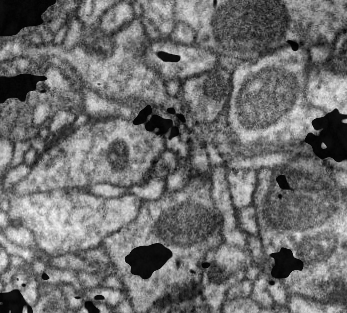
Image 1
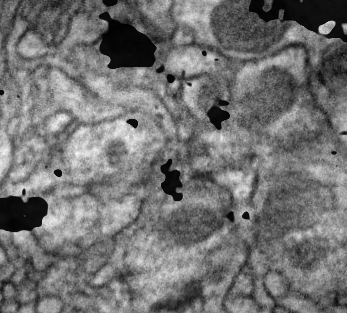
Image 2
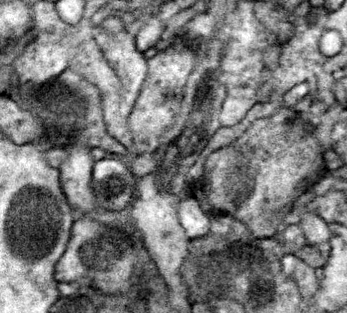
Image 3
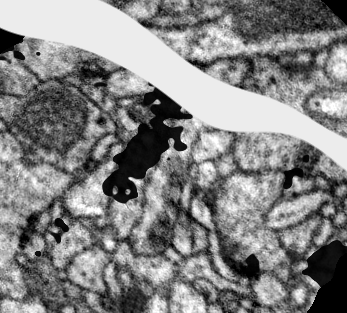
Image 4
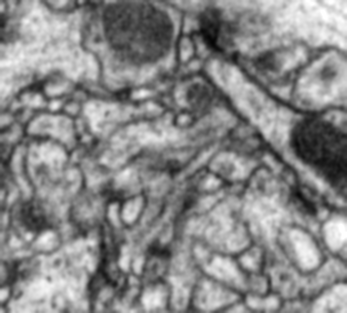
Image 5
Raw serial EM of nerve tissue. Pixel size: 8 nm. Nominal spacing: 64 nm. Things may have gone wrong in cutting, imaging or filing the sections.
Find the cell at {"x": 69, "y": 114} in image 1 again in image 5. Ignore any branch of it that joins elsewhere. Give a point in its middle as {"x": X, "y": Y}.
{"x": 61, "y": 127}

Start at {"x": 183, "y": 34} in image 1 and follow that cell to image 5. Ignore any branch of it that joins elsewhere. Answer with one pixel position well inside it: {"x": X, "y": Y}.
{"x": 186, "y": 45}

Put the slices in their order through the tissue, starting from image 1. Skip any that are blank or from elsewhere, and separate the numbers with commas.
1, 2, 3, 4, 5

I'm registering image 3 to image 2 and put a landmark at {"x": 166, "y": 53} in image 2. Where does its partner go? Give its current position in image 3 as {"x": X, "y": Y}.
{"x": 70, "y": 142}

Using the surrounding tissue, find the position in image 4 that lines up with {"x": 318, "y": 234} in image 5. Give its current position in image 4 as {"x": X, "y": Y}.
{"x": 329, "y": 82}

